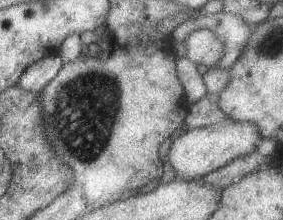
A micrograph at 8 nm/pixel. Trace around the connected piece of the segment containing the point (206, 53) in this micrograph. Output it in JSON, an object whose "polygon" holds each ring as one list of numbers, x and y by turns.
{"polygon":[[197,29,186,39,186,57,196,65,217,65,226,53,225,44,219,35,209,29]]}

